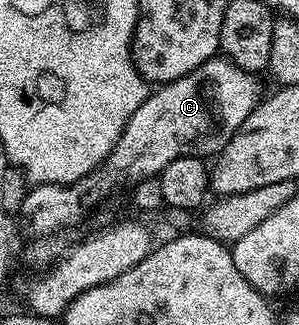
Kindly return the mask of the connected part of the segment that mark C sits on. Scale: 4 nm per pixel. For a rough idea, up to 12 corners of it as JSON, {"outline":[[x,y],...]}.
{"outline":[[227,57],[157,86],[97,170],[38,183],[28,237],[56,237],[123,183],[215,157],[260,103]]}

